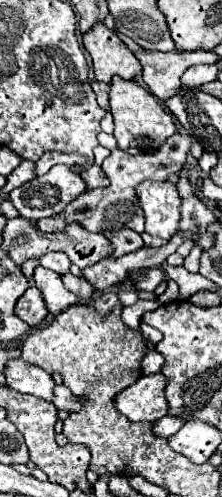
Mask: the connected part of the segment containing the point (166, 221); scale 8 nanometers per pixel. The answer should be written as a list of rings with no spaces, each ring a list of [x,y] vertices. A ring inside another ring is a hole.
[[[142,182],[138,199],[146,214],[146,232],[170,240],[180,222],[181,198],[176,186],[170,182]]]

